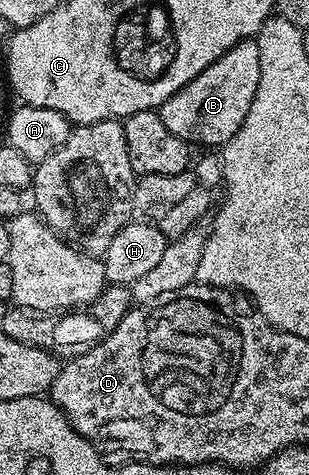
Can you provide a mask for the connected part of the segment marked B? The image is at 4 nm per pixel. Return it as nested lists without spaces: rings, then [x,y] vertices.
[[[254,40],[238,43],[234,48],[227,50],[221,58],[214,60],[210,68],[194,76],[190,84],[178,88],[174,96],[167,98],[158,107],[162,124],[166,124],[166,128],[170,128],[174,136],[178,136],[193,147],[224,147],[236,135],[238,128],[242,128],[242,120],[246,120],[246,112],[250,112],[254,92],[258,92],[259,75],[258,44]]]

